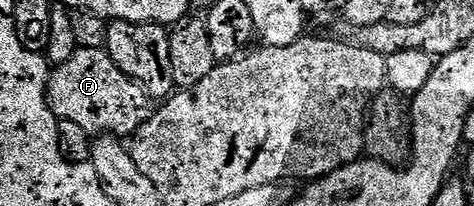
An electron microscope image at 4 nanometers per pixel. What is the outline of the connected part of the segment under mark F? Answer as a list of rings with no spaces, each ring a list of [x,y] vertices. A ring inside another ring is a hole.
[[[87,47],[85,49],[75,49],[73,55],[54,69],[49,75],[49,107],[62,123],[70,122],[73,126],[78,126],[81,130],[86,130],[92,136],[132,136],[151,116],[149,102],[151,95],[144,90],[139,83],[126,76],[115,64],[115,60],[109,55],[108,49],[97,49]]]

